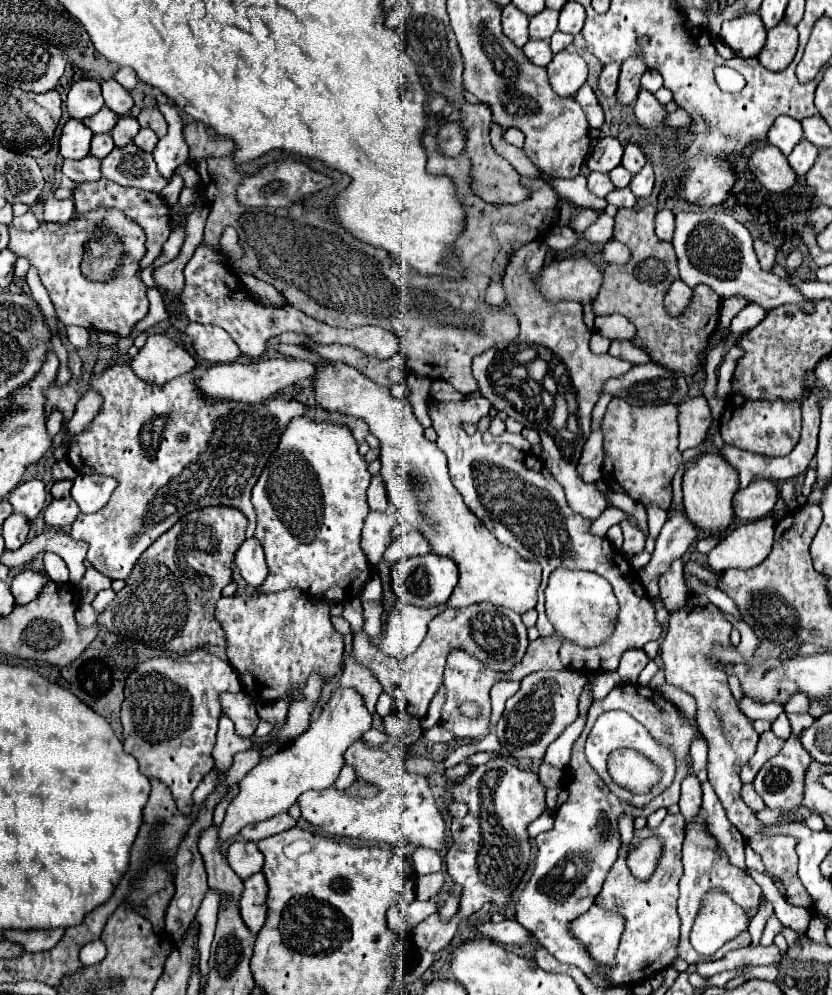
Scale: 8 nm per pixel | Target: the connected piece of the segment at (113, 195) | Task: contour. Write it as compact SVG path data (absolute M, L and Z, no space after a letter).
M102 177L96 182L84 182L74 185L72 199L74 199L74 207L76 207L76 213L74 213L76 217L88 215L90 211L96 211L98 207L108 207L108 209L118 209L118 211L126 213L128 219L132 219L134 223L144 227L144 233L146 233L146 255L140 261L140 269L146 269L146 267L150 267L154 263L154 259L160 255L162 243L168 239L168 235L172 231L168 205L156 193L150 193L150 191L144 191L144 189L122 187L122 185L112 183L110 179Z

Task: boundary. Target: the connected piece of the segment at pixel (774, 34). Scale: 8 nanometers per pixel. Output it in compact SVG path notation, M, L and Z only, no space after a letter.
M780 21L768 31L768 41L758 55L758 61L770 71L784 71L798 49L798 31L794 25Z

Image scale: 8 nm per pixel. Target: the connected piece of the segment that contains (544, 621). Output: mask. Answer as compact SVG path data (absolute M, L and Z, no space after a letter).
M472 397L464 401L438 401L428 405L428 415L432 419L432 427L438 433L438 447L448 457L448 469L454 487L464 497L470 511L480 517L480 521L508 547L516 549L524 559L538 561L544 569L542 583L538 587L538 631L540 635L552 635L554 627L544 613L544 587L548 583L548 575L556 567L578 567L588 569L602 575L614 589L620 603L620 621L616 623L616 631L612 639L594 649L580 649L572 643L562 643L560 661L566 669L574 669L586 675L616 671L620 657L628 649L642 649L648 641L660 637L662 627L656 623L654 607L640 579L636 579L636 571L632 571L628 559L614 551L608 539L600 539L588 533L590 523L580 519L564 499L564 491L556 479L552 479L550 471L544 467L540 459L530 453L524 453L512 445L484 443L482 433L476 431L468 435L464 425L478 425L482 417L490 411L490 401L484 397Z

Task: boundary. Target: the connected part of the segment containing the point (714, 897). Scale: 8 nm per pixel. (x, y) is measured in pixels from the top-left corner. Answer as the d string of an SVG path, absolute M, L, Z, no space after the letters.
M719 889L708 893L706 903L696 917L690 933L692 947L702 955L716 953L724 943L748 931L750 915L736 903L730 903Z

